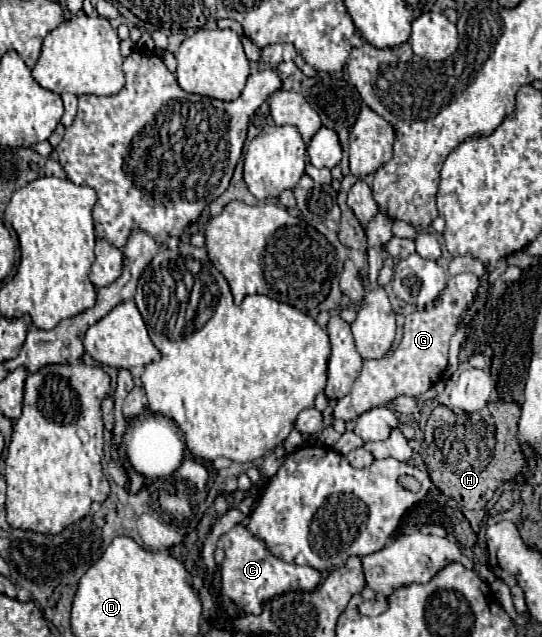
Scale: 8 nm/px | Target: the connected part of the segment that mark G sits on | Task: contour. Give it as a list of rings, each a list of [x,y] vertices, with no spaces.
[[[459,273],[449,279],[447,287],[443,289],[435,305],[431,305],[431,309],[417,309],[409,313],[403,325],[403,339],[399,341],[393,355],[363,363],[363,371],[357,377],[351,393],[337,401],[333,417],[343,421],[353,421],[361,413],[373,407],[389,407],[393,399],[399,395],[417,397],[425,393],[429,387],[433,387],[441,379],[447,367],[449,339],[457,331],[461,315],[467,311],[467,305],[473,301],[477,287],[479,279],[473,273]]]

